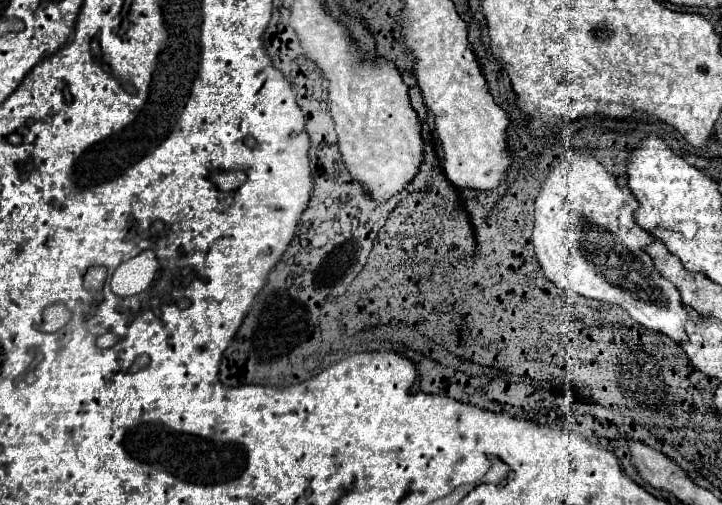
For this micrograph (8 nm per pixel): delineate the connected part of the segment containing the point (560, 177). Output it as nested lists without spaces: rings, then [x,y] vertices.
[[[577,150],[569,154],[559,166],[551,168],[547,174],[543,186],[539,188],[539,194],[535,198],[535,226],[533,226],[533,250],[535,258],[543,268],[543,274],[547,280],[557,284],[563,290],[573,290],[587,298],[597,298],[603,302],[619,304],[623,306],[629,316],[643,328],[659,330],[665,336],[669,336],[675,342],[687,340],[685,334],[685,320],[687,310],[681,302],[681,296],[677,288],[667,282],[653,266],[653,260],[645,250],[649,242],[653,242],[653,236],[637,226],[633,220],[633,210],[637,208],[637,200],[633,198],[631,190],[625,192],[617,186],[613,174],[609,174],[595,156]]]

